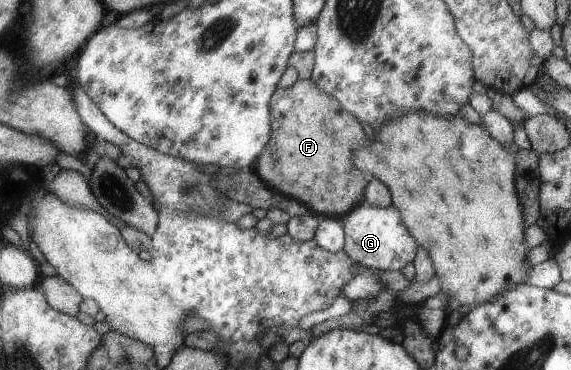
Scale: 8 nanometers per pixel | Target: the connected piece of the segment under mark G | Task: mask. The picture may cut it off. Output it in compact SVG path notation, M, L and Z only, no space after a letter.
M360 204L343 217L345 254L354 262L376 271L401 271L416 259L418 244L400 222L396 208Z

